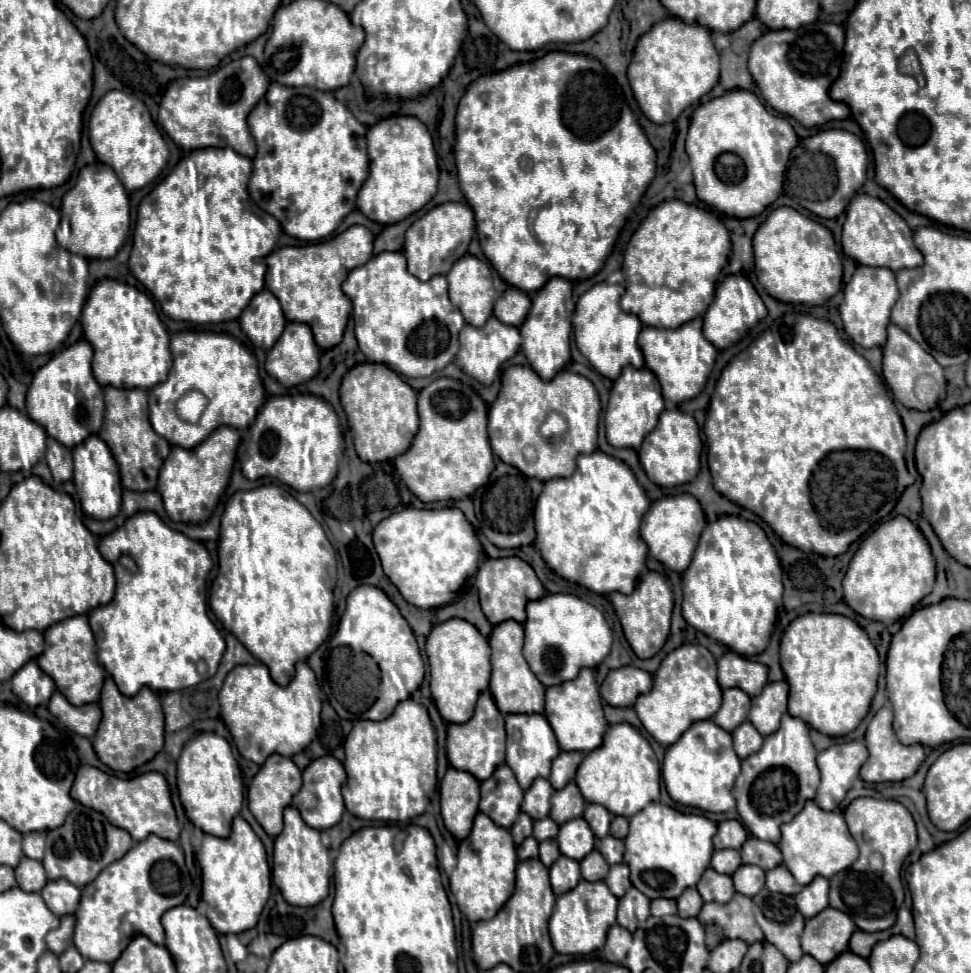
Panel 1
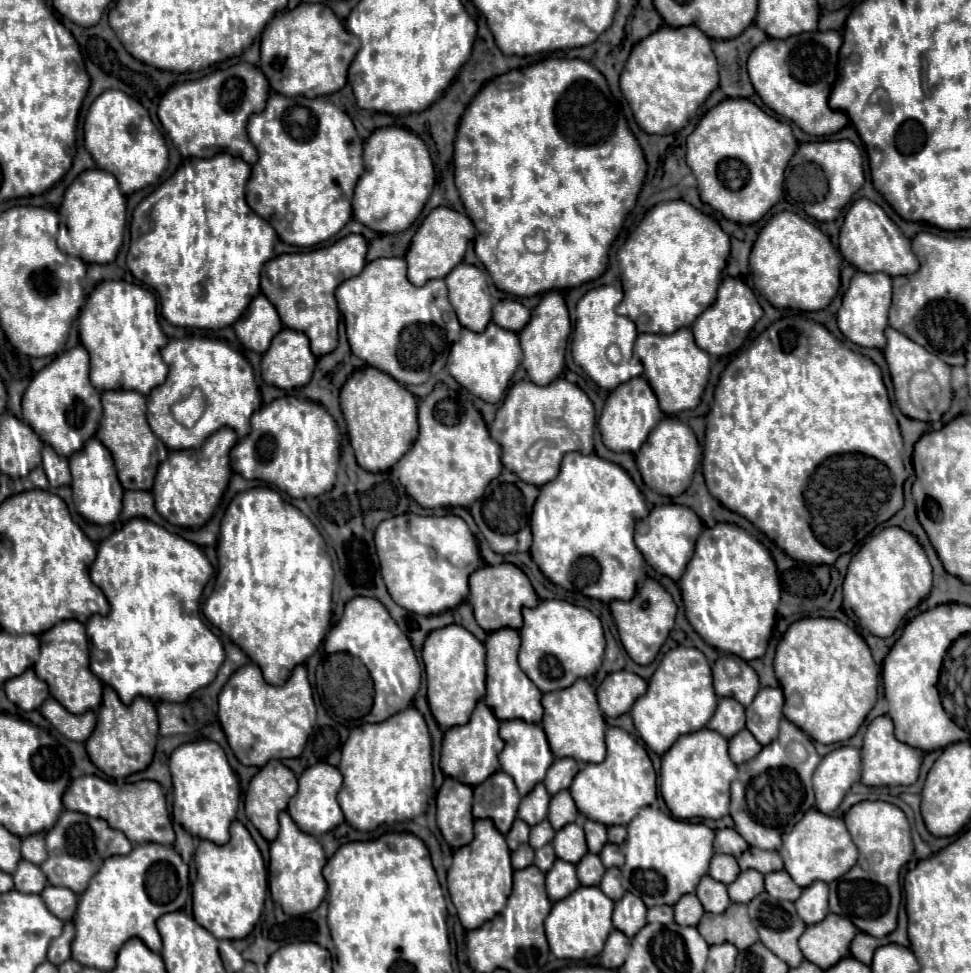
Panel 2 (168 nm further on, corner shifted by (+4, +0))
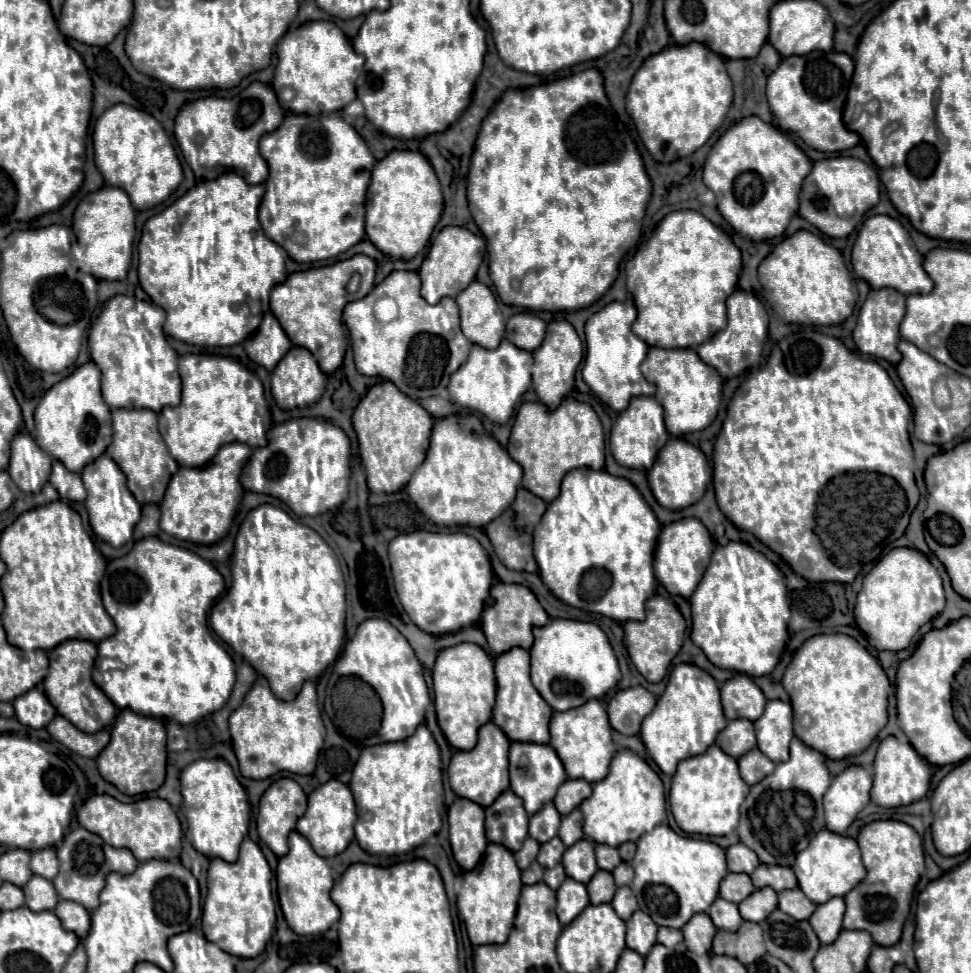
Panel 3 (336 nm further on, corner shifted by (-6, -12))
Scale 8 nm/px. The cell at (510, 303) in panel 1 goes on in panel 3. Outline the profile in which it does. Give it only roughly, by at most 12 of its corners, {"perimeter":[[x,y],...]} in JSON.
{"perimeter":[[514,314],[506,338],[534,352],[546,322],[534,314]]}

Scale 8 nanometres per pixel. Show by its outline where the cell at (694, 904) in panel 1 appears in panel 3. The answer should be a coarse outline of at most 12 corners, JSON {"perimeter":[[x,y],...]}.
{"perimeter":[[708,914],[682,928],[690,952],[710,954],[716,928]]}

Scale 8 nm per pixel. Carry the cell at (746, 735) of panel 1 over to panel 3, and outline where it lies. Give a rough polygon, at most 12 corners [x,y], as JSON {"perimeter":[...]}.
{"perimeter":[[758,748],[738,760],[748,786],[774,772],[774,762]]}

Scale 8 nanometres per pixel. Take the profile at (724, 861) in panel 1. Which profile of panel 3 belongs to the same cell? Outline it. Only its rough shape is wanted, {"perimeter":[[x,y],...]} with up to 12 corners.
{"perimeter":[[726,874],[720,898],[740,904],[754,892],[748,874]]}

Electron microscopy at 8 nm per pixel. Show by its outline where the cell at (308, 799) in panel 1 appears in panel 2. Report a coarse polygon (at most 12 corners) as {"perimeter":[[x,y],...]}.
{"perimeter":[[318,762],[302,772],[288,812],[320,836],[344,822],[340,770]]}

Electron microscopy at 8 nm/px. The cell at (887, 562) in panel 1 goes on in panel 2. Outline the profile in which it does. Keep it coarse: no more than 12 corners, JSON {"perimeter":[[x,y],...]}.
{"perimeter":[[890,526],[852,556],[842,608],[880,638],[928,596],[932,568]]}

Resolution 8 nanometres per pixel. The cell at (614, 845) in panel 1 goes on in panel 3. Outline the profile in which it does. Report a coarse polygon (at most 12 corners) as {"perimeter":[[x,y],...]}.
{"perimeter":[[622,862],[614,868],[616,886],[628,886],[634,878],[632,866]]}

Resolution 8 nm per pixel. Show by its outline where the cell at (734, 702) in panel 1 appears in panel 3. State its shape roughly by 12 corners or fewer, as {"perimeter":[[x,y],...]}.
{"perimeter":[[736,718],[716,744],[734,758],[756,746],[750,720]]}

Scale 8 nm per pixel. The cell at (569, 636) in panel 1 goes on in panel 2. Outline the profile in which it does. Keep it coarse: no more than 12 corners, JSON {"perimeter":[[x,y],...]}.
{"perimeter":[[564,600],[524,608],[520,668],[542,690],[592,678],[602,622]]}

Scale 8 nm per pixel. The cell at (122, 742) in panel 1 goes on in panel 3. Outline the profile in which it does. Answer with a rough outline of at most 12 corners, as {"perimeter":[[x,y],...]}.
{"perimeter":[[120,710],[96,758],[122,794],[166,778],[166,728]]}

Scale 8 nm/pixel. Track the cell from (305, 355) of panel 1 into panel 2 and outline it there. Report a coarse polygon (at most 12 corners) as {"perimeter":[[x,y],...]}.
{"perimeter":[[284,328],[264,354],[264,382],[310,382],[316,356],[302,332]]}

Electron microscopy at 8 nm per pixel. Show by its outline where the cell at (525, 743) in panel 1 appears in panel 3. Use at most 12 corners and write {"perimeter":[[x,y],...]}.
{"perimeter":[[510,746],[510,790],[530,816],[556,796],[564,766],[552,746]]}

